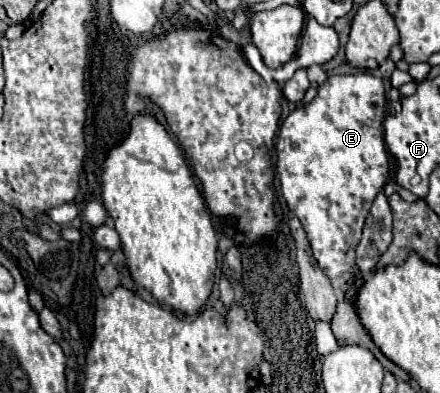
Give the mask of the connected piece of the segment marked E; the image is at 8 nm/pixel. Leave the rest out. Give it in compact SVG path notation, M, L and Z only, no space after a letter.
M370 73L332 75L322 87L318 87L318 95L312 103L296 107L284 119L278 133L276 173L282 187L282 197L286 199L288 209L300 219L320 269L336 287L336 293L340 297L342 293L346 293L346 287L356 273L354 253L362 237L362 227L370 213L370 205L388 181L388 153L384 147L382 129L384 113L386 89L382 79Z

